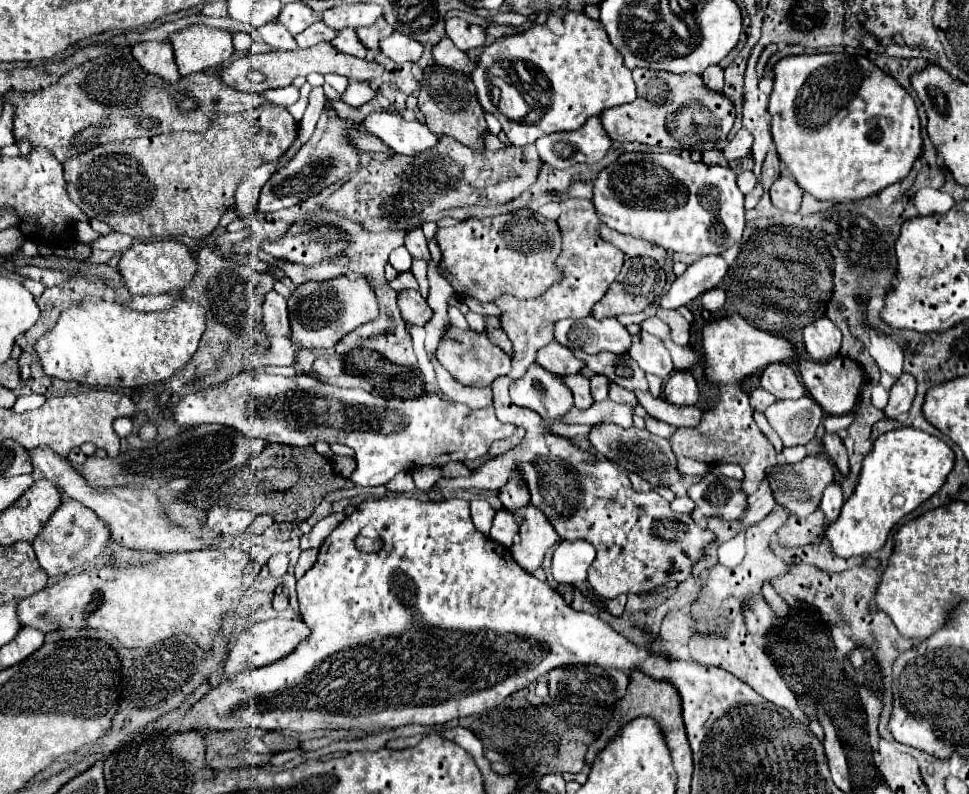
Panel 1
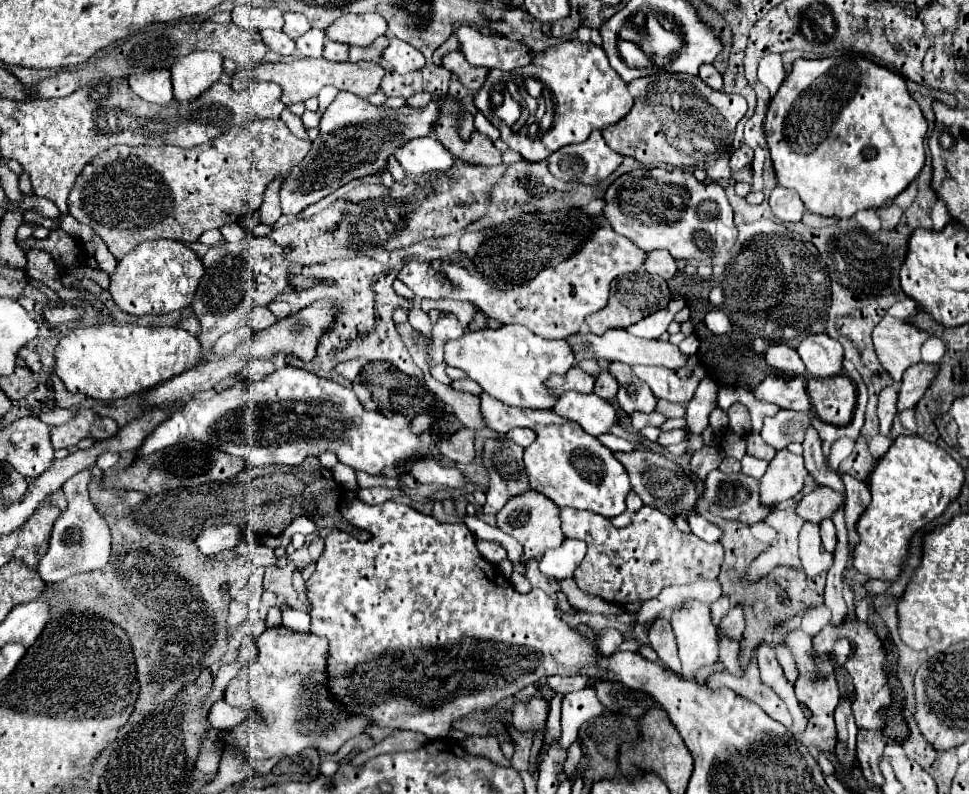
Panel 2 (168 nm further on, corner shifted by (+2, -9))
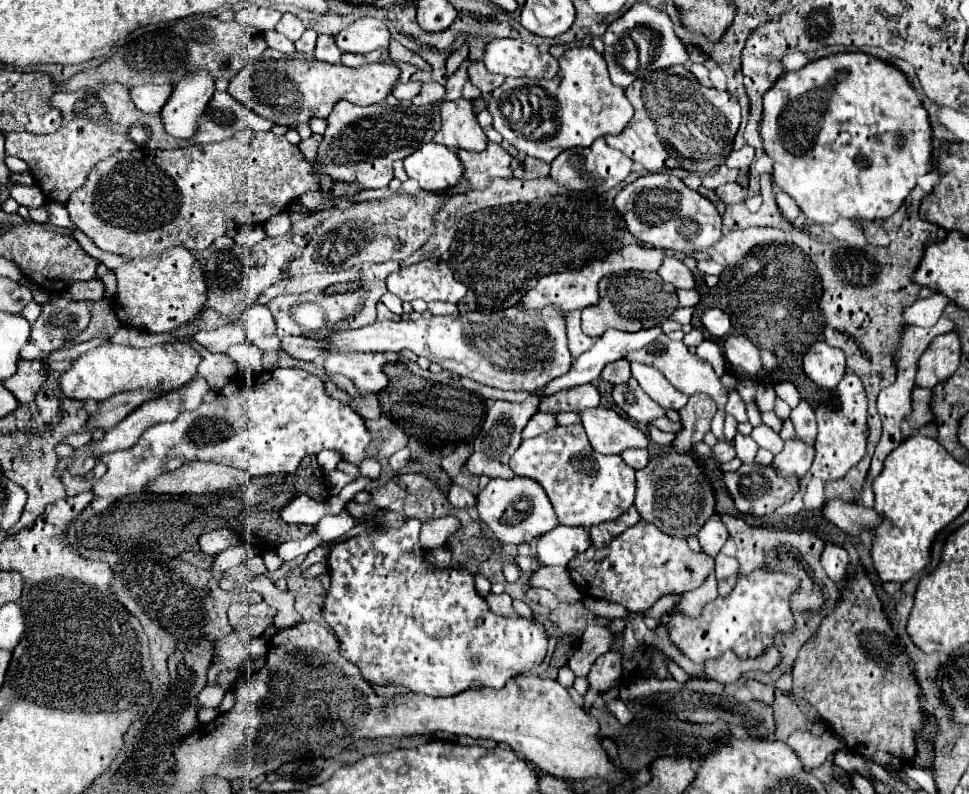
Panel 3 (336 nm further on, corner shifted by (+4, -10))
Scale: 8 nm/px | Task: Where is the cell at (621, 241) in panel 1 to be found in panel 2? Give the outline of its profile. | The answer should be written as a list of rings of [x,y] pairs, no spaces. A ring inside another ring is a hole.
[[[647,251],[643,261],[643,271],[659,275],[663,279],[671,279],[677,271],[677,263],[667,251]]]

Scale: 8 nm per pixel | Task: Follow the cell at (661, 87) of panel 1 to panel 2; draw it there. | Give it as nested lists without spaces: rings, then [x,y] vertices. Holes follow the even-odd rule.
[[[683,73],[635,79],[629,83],[629,93],[635,97],[633,109],[615,125],[605,127],[603,139],[613,151],[635,157],[645,165],[699,167],[725,155],[731,149],[735,125],[747,111],[747,101],[741,95],[715,91],[699,77],[683,77]],[[659,93],[663,101],[651,103],[649,97]]]

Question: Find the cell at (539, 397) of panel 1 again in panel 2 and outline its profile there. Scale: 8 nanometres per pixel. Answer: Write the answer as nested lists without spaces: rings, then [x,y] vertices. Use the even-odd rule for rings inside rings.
[[[503,325],[499,329],[469,331],[445,345],[445,361],[477,381],[485,393],[511,407],[555,407],[559,397],[549,393],[545,381],[551,373],[563,375],[573,363],[567,341],[547,341],[523,325]]]

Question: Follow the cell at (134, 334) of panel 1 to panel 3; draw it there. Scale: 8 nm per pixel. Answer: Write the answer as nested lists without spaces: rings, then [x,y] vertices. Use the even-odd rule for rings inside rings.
[[[105,342],[85,354],[81,354],[73,366],[61,374],[61,390],[67,398],[73,400],[95,400],[103,402],[105,398],[119,392],[133,390],[151,390],[159,388],[159,394],[177,390],[197,376],[197,366],[201,356],[185,342],[175,344],[157,344],[151,348],[129,348]]]

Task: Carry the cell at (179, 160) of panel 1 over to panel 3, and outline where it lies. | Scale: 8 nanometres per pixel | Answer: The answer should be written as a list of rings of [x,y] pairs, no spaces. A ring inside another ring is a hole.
[[[241,130],[229,140],[217,144],[117,152],[111,158],[101,160],[91,170],[87,182],[69,196],[67,210],[75,228],[85,232],[101,250],[115,252],[125,258],[137,258],[159,256],[173,246],[183,246],[191,252],[205,250],[227,230],[263,224],[267,218],[279,214],[291,200],[309,190],[321,190],[319,176],[313,174],[311,164],[297,146],[289,144],[285,136],[275,136],[273,132]]]

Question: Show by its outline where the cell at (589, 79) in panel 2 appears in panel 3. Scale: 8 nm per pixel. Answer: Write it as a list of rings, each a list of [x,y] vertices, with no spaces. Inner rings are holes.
[[[591,46],[587,48],[569,48],[559,58],[559,76],[555,80],[533,80],[533,78],[507,78],[503,86],[499,86],[489,98],[489,110],[493,114],[495,130],[519,152],[527,152],[533,158],[541,158],[545,162],[553,162],[563,150],[575,146],[591,146],[593,140],[605,134],[619,134],[629,118],[633,116],[633,106],[629,104],[621,86],[613,86],[609,80],[609,72],[601,54],[597,54]]]

